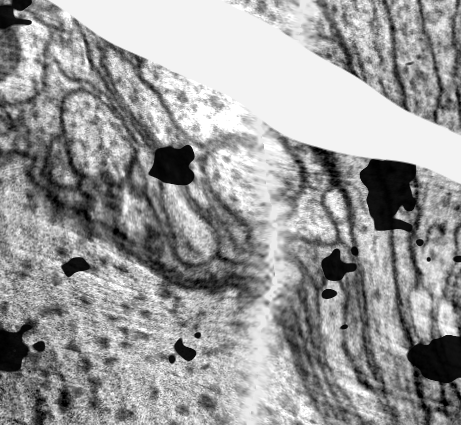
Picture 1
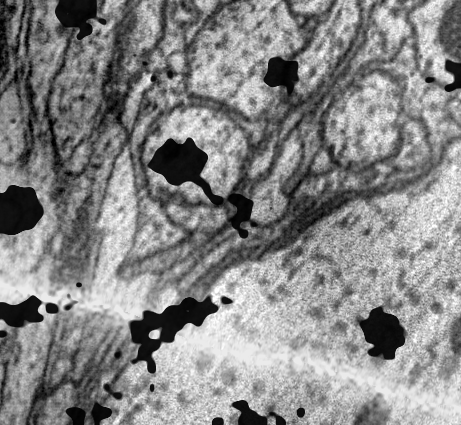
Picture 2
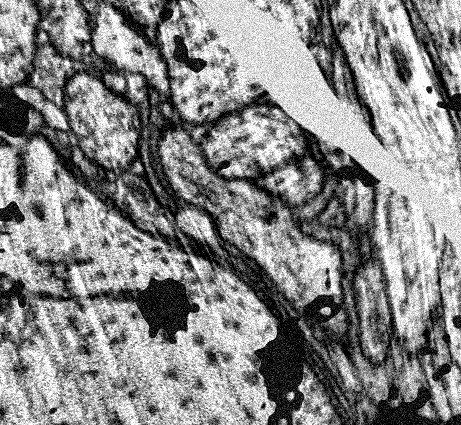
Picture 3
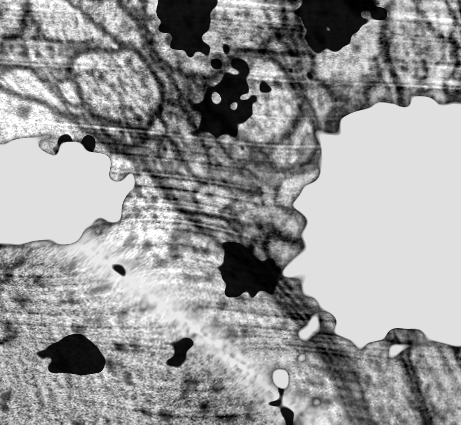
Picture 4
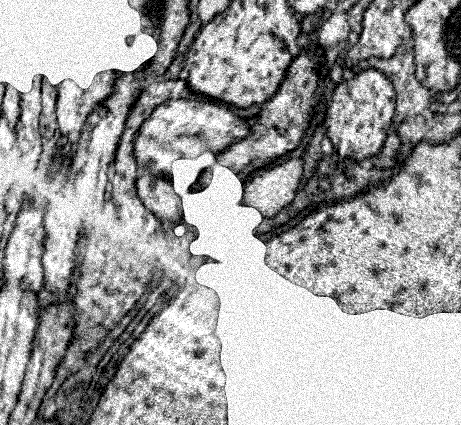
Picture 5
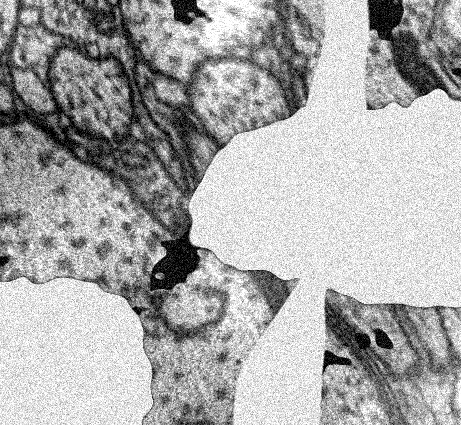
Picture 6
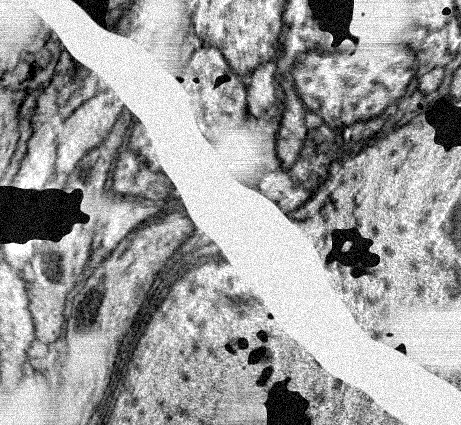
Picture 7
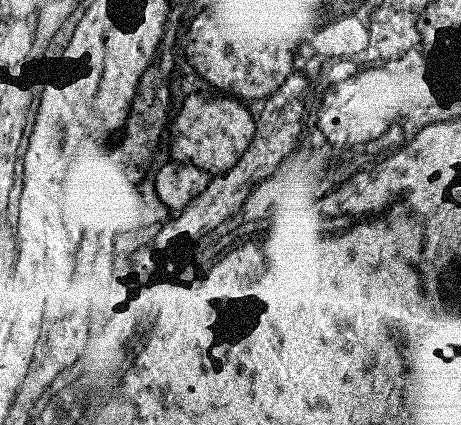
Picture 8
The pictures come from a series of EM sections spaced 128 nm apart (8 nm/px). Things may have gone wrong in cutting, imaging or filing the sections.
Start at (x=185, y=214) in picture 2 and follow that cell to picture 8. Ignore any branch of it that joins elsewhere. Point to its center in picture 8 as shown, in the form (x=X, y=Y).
(x=179, y=183)

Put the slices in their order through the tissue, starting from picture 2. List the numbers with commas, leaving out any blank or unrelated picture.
2, 1, 5, 8, 3, 6, 7, 4

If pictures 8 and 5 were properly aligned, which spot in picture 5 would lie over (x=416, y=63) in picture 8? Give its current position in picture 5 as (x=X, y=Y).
(x=408, y=58)

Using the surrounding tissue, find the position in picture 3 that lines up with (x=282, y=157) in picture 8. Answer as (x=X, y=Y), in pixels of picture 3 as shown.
(x=169, y=183)

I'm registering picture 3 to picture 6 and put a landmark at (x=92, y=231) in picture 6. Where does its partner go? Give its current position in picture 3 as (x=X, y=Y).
(x=99, y=252)

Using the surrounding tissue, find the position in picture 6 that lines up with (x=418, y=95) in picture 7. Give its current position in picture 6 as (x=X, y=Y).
(x=47, y=106)

